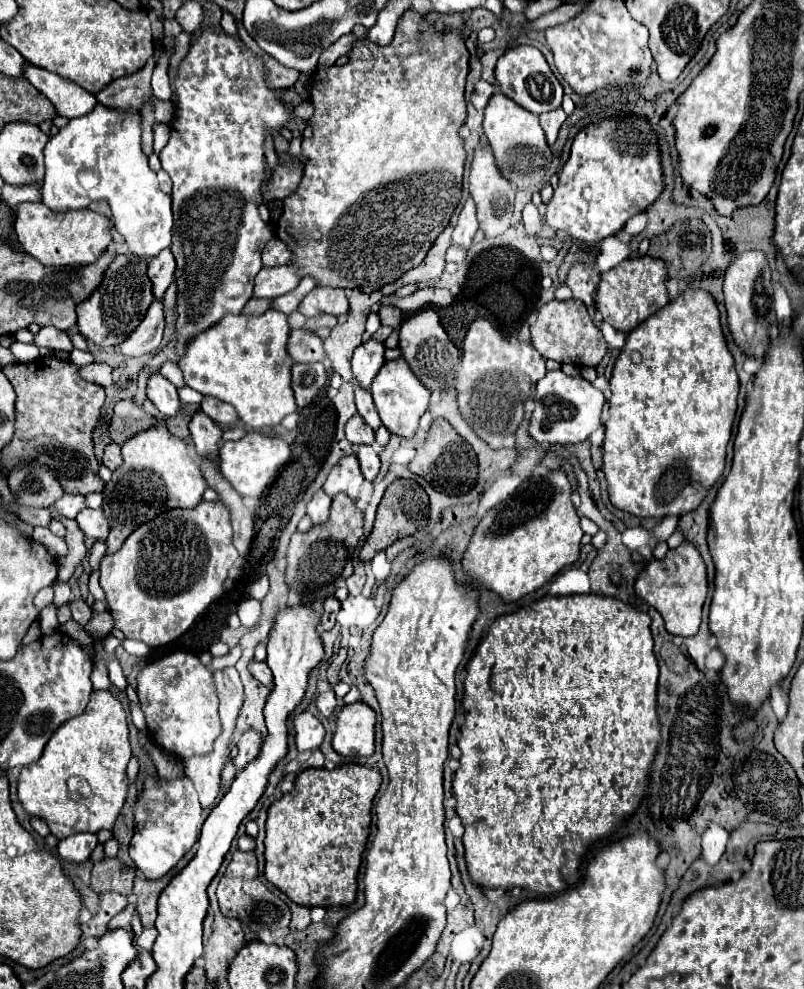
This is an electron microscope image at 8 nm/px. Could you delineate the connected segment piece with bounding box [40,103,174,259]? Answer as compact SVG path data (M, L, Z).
M98 103L92 113L70 119L64 129L60 129L54 137L50 137L44 149L44 165L46 165L46 177L40 191L42 191L42 203L48 209L64 213L72 209L88 209L92 201L108 201L112 209L112 223L116 231L124 237L130 253L142 259L152 259L162 249L172 245L172 225L174 225L172 199L170 195L160 191L156 173L148 167L148 157L140 149L138 111L118 111Z

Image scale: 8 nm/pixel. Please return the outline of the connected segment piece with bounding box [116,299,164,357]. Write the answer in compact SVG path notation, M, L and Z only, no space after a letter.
M156 299L148 307L148 313L138 325L138 329L132 335L128 335L128 339L120 343L116 349L130 357L142 357L154 353L160 347L162 331L164 331L164 305L160 299Z

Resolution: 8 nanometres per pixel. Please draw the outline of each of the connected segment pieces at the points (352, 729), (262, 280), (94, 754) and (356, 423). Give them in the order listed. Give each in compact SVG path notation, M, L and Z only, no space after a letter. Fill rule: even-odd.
M362 701L344 705L336 717L332 747L344 757L368 757L374 753L376 713Z
M280 265L262 269L254 281L254 299L274 299L292 291L300 283L300 277L292 265Z
M94 691L86 711L60 725L46 743L42 757L22 769L18 777L18 799L24 811L32 817L42 819L48 825L50 833L58 839L84 831L112 831L128 797L130 781L126 775L126 765L130 757L132 751L126 713L120 701L116 701L110 691ZM72 775L84 777L92 787L86 799L70 799L66 781Z
M354 415L346 423L346 439L352 445L372 445L374 443L374 431L370 425L364 423L364 419L360 415Z

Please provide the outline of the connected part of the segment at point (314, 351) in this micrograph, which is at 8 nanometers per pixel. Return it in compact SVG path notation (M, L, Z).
M304 329L290 331L288 355L294 359L294 363L314 363L314 361L324 361L324 347L322 341Z

